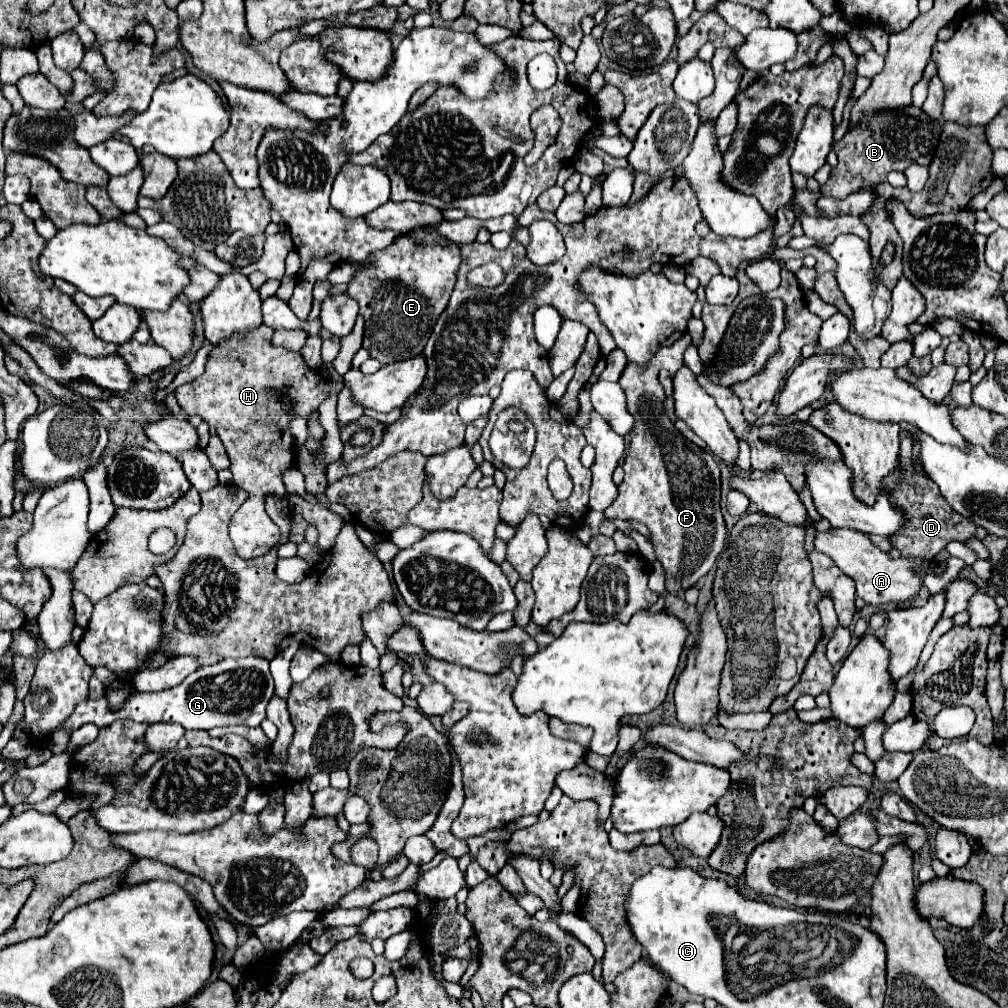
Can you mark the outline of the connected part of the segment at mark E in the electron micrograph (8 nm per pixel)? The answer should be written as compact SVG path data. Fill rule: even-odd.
M420 228L414 234L402 234L388 248L372 252L362 262L352 262L362 268L348 282L346 294L358 302L360 314L366 318L364 348L372 358L380 360L380 364L392 364L422 354L454 290L456 270L462 262L460 248L438 232L436 240L426 232L428 230Z

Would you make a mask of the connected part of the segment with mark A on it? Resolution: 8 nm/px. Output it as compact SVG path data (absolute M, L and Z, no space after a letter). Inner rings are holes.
M830 528L828 532L816 532L814 548L818 552L824 552L834 560L834 564L846 572L856 582L856 594L864 598L866 604L878 606L878 604L898 604L904 600L910 600L918 588L920 578L914 574L914 566L920 564L920 560L902 560L902 558L890 558L886 552L876 548L864 532L856 532L852 528Z

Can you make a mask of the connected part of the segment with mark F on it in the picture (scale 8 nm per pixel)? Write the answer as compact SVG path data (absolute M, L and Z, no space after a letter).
M684 334L680 340L674 342L670 348L660 348L656 356L648 362L648 366L640 368L638 364L628 364L626 370L620 376L620 386L628 398L628 412L634 416L634 426L628 434L628 448L624 454L624 480L618 484L618 498L612 502L612 508L606 510L606 518L634 518L648 526L650 530L650 542L654 544L654 552L658 562L664 568L666 574L666 592L678 594L680 590L692 588L702 576L710 572L714 566L718 554L724 548L726 538L726 526L722 520L720 510L720 468L714 460L714 456L708 450L698 448L696 444L688 442L672 424L672 420L664 414L664 390L658 382L658 372L662 368L666 370L678 370L684 362L684 350L690 346L690 336Z

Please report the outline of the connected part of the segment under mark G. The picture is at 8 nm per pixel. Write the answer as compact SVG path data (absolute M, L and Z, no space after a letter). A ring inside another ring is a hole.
M238 658L238 660L222 660L214 666L198 668L190 676L184 678L182 684L154 694L132 694L120 710L110 708L106 694L98 700L84 700L80 702L72 716L56 730L74 732L82 724L96 724L104 728L114 720L134 720L142 724L156 724L156 722L174 722L180 724L184 730L210 730L214 726L260 726L266 718L266 704L274 696L274 680L268 672L268 660L264 658Z

